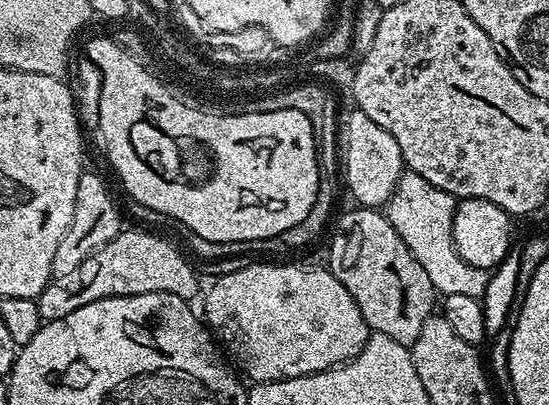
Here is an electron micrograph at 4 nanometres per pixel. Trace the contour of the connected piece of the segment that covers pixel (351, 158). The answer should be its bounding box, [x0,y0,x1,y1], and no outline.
[338,107,404,209]

